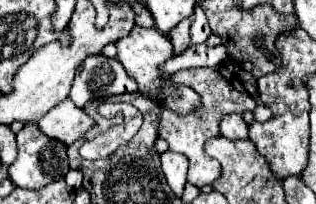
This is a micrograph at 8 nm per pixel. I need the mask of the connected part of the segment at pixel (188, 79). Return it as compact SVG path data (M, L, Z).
M216 66L216 68L190 68L190 70L180 70L174 76L170 76L168 82L180 82L180 84L192 88L200 96L200 100L202 100L202 104L192 114L186 114L186 116L178 116L170 108L166 108L164 102L158 102L160 108L162 108L160 126L158 126L158 138L162 138L162 140L168 142L168 150L180 152L180 154L184 154L188 158L188 162L190 162L190 166L188 166L188 182L194 184L194 186L198 186L198 188L202 188L206 184L212 184L220 176L218 160L210 158L204 152L206 140L216 138L220 134L218 124L220 124L220 120L222 120L224 114L232 114L232 112L244 114L246 110L252 112L258 104L246 92L246 88L240 84L240 80L236 80L234 76L226 76L220 66Z

